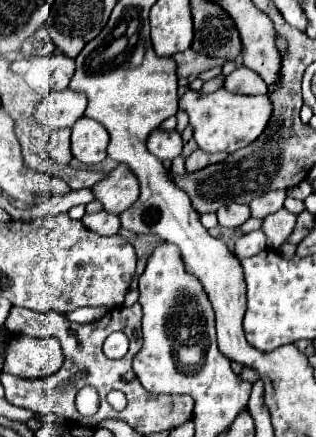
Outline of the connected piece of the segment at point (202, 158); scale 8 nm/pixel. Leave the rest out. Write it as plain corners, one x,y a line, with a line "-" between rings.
194,151
188,159
186,159
186,171
188,173
192,173
192,171
198,171
198,169
204,169
206,165
210,165
210,163
220,163
222,159
226,159
226,155
228,153
214,153
214,155
210,155
210,153
204,153
204,151

